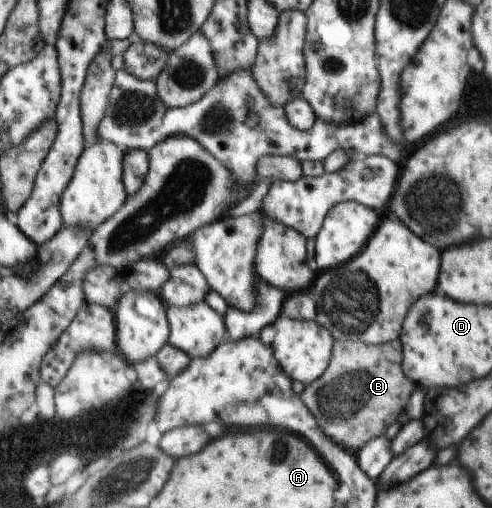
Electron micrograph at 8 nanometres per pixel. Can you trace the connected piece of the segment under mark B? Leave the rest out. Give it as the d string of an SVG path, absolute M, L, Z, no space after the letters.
M352 339L335 341L326 371L315 382L305 386L300 398L326 437L347 451L356 454L366 445L366 442L384 435L387 428L404 415L409 397L418 388L404 375L401 368L402 360L398 340L383 343L381 346L364 344L364 342L356 342Z

